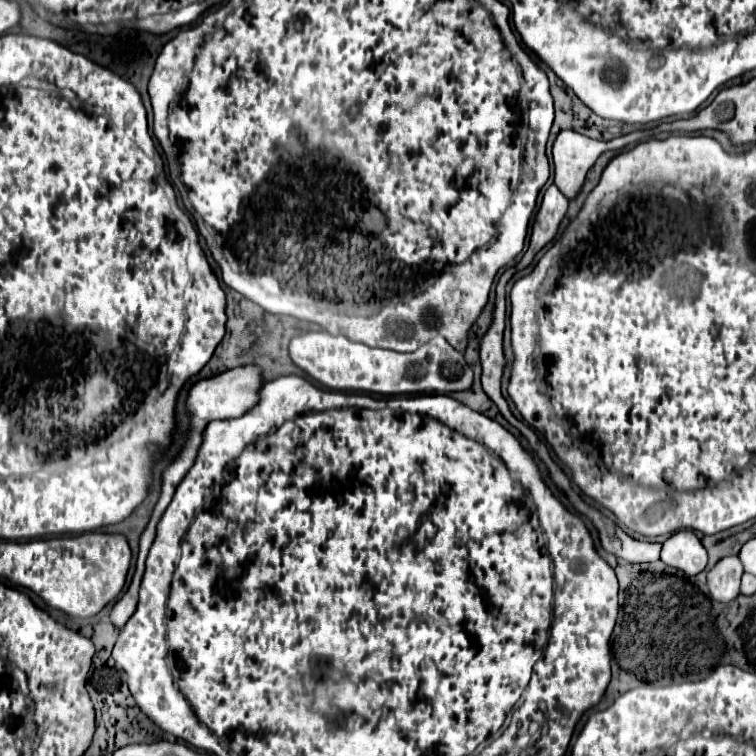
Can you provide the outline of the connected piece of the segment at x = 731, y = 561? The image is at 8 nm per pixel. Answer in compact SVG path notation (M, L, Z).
M736 555L720 559L710 571L708 571L708 589L710 595L718 603L730 603L734 597L738 597L740 577L742 577L742 563Z

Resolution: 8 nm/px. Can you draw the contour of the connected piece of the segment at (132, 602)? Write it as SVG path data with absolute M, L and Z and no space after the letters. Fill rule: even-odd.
M140 575L134 577L134 581L130 583L128 591L122 595L122 599L118 599L110 611L110 619L116 627L124 627L128 617L136 611L136 603L138 603L138 587L140 587Z

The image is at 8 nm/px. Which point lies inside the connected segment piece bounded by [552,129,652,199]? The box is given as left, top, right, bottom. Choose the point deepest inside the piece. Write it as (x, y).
(574, 154)

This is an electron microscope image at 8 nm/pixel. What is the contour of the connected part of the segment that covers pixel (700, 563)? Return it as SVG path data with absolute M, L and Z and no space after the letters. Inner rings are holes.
M678 531L662 545L660 559L688 575L698 575L706 567L706 549L694 531Z

